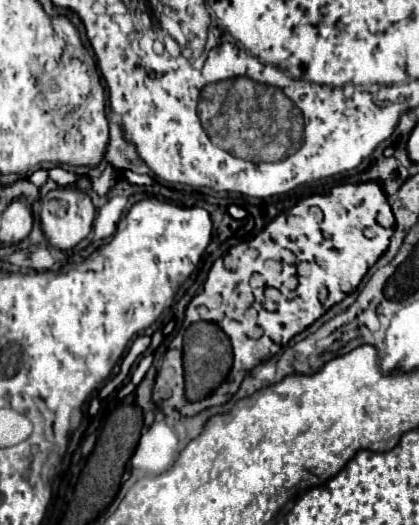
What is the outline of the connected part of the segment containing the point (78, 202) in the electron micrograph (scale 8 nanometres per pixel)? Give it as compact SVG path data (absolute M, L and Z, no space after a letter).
M65 186L55 188L41 198L41 224L47 240L61 250L71 250L79 240L83 240L93 226L95 220L95 206L91 202L91 196L79 188L79 186Z

